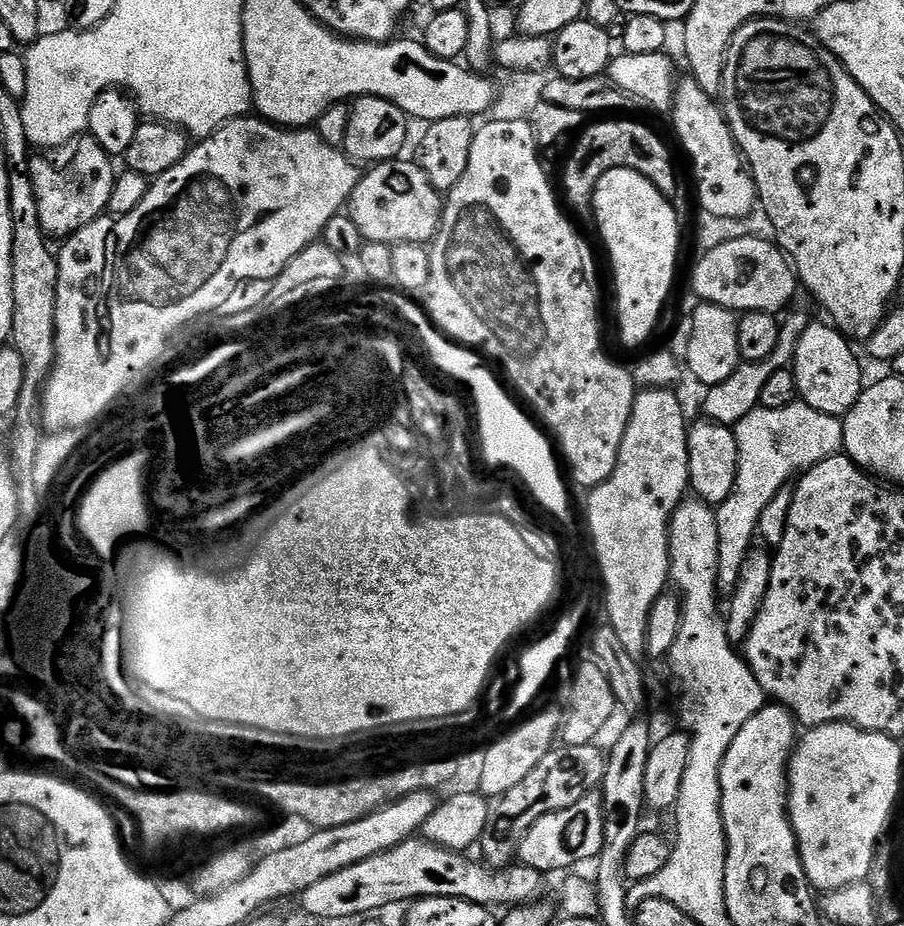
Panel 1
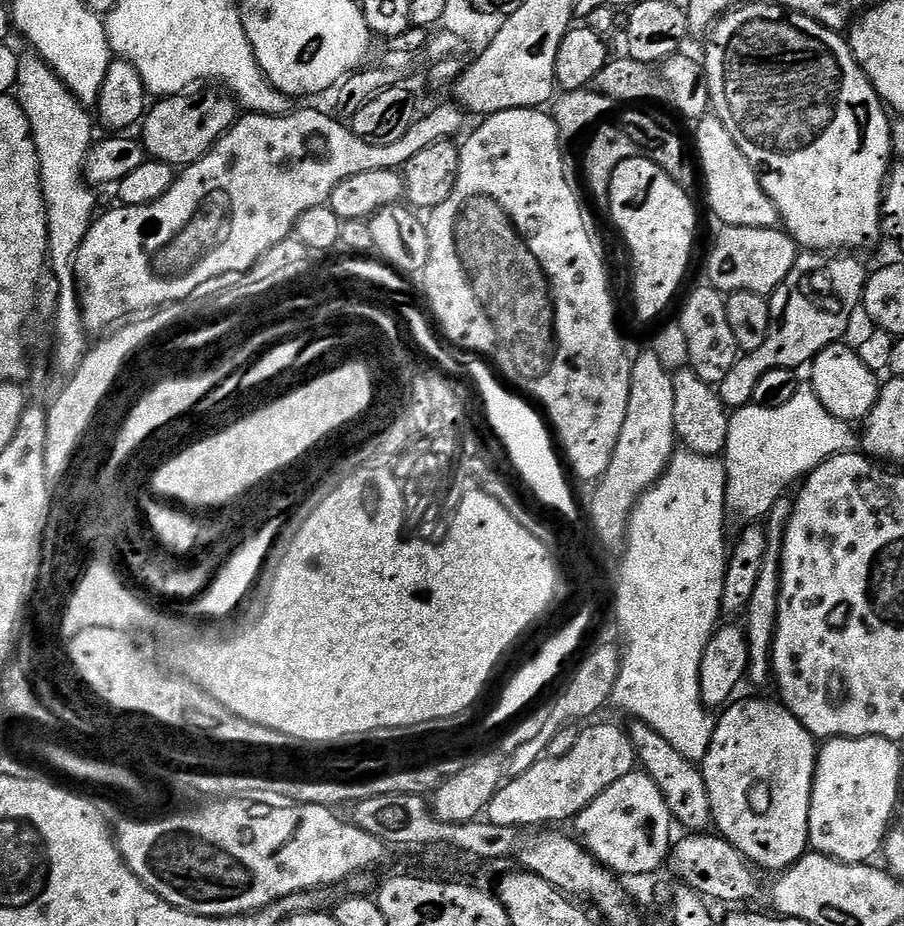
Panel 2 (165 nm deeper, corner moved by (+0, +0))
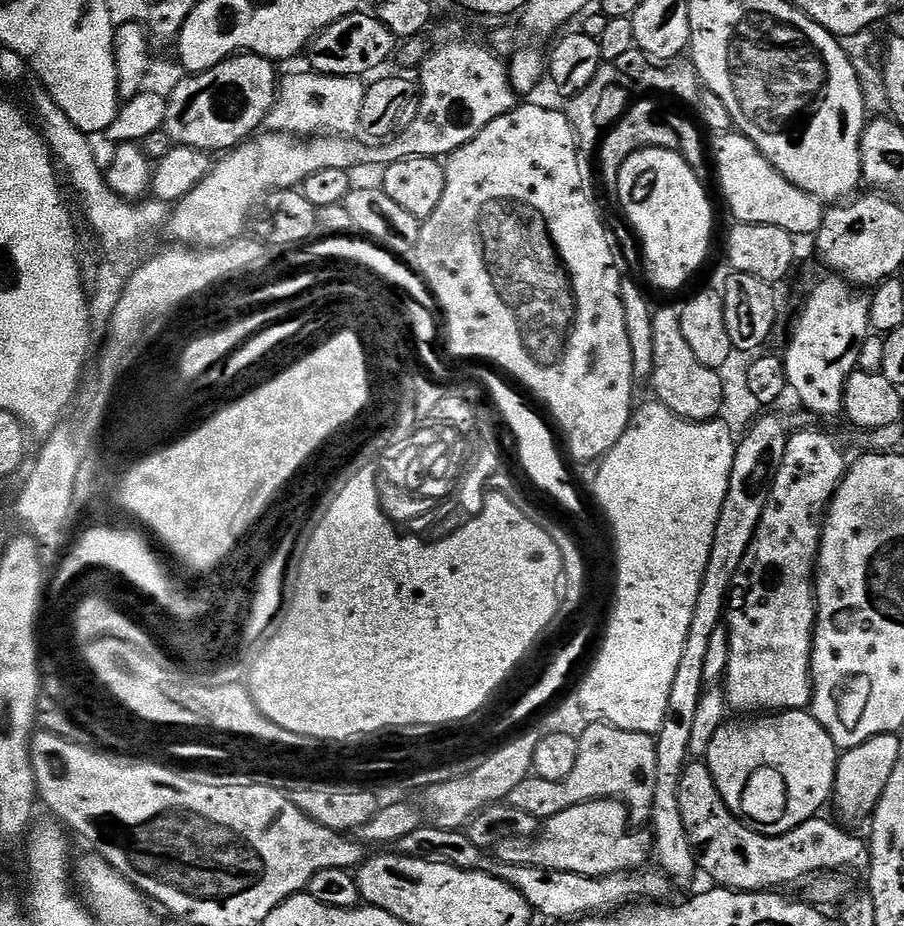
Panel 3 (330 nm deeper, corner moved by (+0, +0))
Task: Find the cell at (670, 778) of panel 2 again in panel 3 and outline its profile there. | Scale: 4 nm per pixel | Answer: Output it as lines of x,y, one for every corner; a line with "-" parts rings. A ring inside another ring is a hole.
689,762
678,786
678,806
682,810
682,822
690,838
692,853
696,856
696,866
701,873
712,879
719,887
735,888
738,892
766,892
784,890
787,884
796,884
799,880
807,881
821,874
844,874
847,868
852,872
867,873
870,866
870,850
863,835
855,836
847,832
839,823
831,824
828,820
813,818
802,822
794,830
781,836
767,836
748,827
740,817
735,816
726,806
707,763

